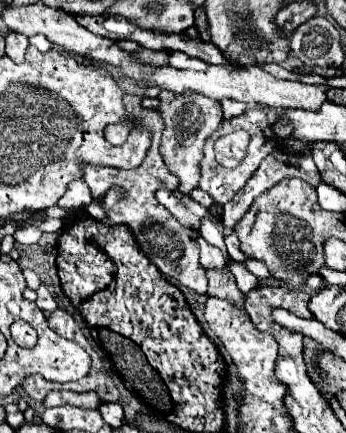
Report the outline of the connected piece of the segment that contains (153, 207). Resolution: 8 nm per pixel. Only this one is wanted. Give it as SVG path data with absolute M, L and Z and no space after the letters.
M124 95L124 107L128 117L120 123L110 123L106 127L106 139L110 143L122 145L129 134L132 133L132 121L142 119L144 125L148 125L148 129L152 129L152 145L142 161L142 165L138 165L136 169L108 169L108 167L94 167L94 165L84 165L82 173L84 173L84 181L88 183L90 191L94 197L102 197L106 193L106 189L110 189L112 185L120 185L128 191L128 195L116 203L110 211L108 211L108 219L110 221L118 221L118 223L126 223L140 249L148 255L148 259L162 271L162 275L166 279L176 279L178 283L186 285L188 289L204 295L206 293L206 273L198 263L200 257L200 245L198 245L198 231L196 229L188 229L184 225L178 223L178 219L166 209L162 207L156 197L154 191L156 189L174 189L178 185L178 179L166 169L160 153L158 153L158 145L160 145L160 135L162 135L162 119L158 115L158 111L148 111L140 105L140 97L132 97L132 95Z

